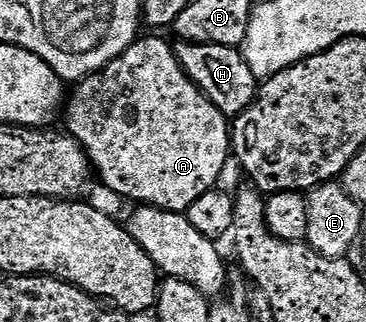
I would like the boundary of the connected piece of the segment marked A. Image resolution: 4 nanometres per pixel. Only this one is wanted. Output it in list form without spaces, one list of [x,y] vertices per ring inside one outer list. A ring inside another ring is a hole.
[[[159,35],[147,36],[151,37],[140,36],[117,59],[110,61],[105,68],[98,69],[96,73],[91,73],[83,78],[72,88],[75,89],[72,93],[70,90],[69,96],[65,101],[65,121],[67,117],[65,129],[66,132],[77,139],[77,143],[81,143],[81,147],[87,152],[87,157],[91,161],[91,168],[97,174],[98,180],[102,185],[117,191],[117,195],[121,195],[128,202],[135,201],[131,203],[152,205],[155,209],[167,209],[170,213],[186,214],[187,208],[197,199],[201,199],[201,195],[205,195],[220,184],[219,176],[222,175],[223,168],[227,165],[227,157],[229,161],[233,153],[231,129],[229,128],[228,118],[224,117],[222,111],[187,78],[185,71],[175,57],[172,42],[170,40],[168,42],[162,41],[159,38],[162,36]]]

